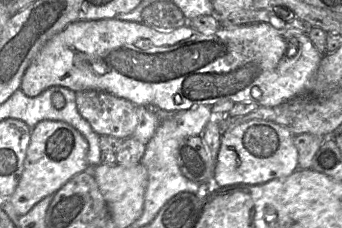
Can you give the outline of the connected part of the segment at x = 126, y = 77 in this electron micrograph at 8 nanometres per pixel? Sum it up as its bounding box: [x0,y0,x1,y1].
[20,18,324,112]

